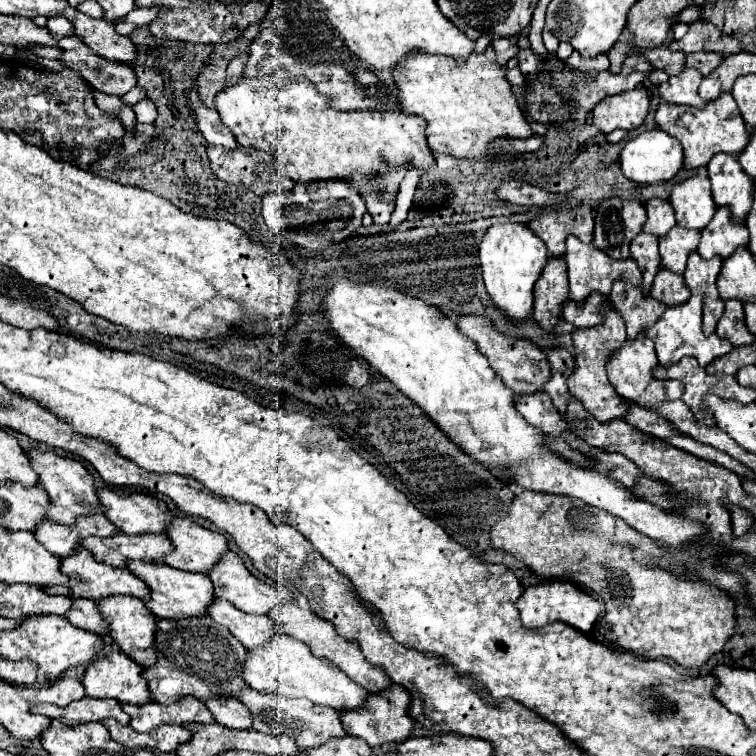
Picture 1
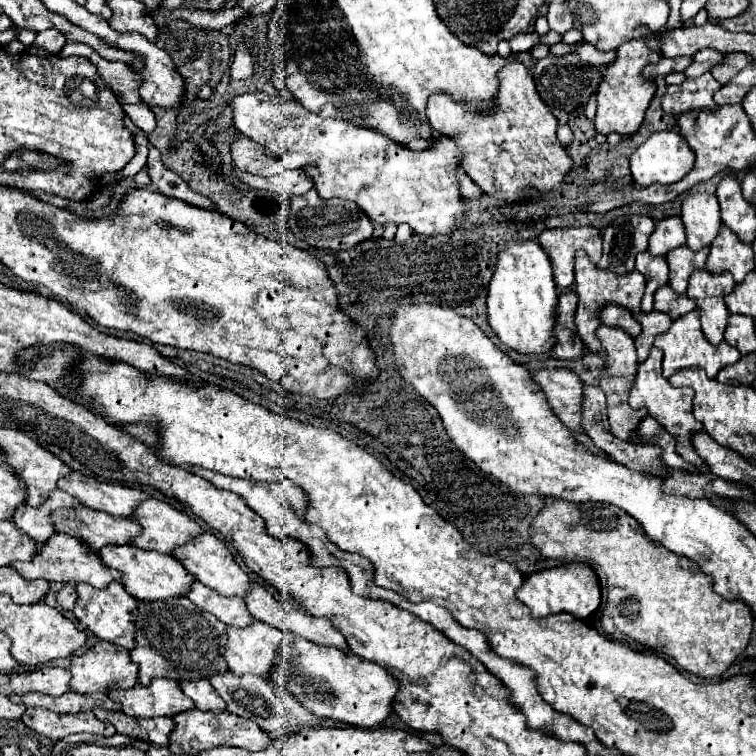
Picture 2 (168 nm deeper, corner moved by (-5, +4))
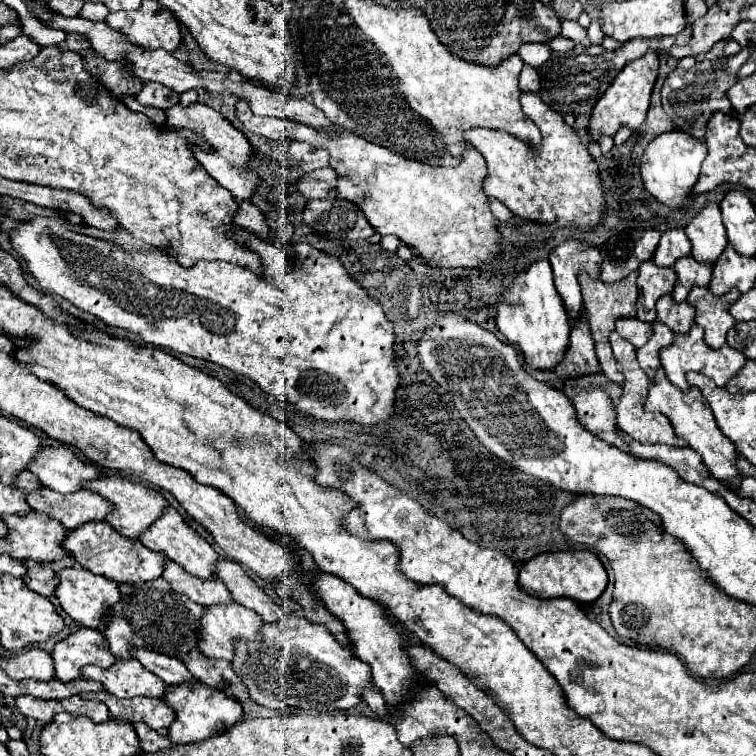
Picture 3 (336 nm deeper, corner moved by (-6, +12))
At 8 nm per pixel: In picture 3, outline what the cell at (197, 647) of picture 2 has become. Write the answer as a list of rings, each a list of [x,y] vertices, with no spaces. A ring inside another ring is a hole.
[[[164,578],[138,584],[120,584],[120,600],[114,604],[114,608],[110,608],[104,636],[110,644],[110,652],[122,660],[128,660],[128,650],[132,646],[176,658],[178,654],[198,648],[198,618],[202,612],[204,608],[200,604],[192,602],[184,594],[174,592]]]

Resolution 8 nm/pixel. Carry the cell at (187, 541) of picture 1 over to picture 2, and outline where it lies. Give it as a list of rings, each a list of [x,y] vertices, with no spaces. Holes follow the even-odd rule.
[[[145,500],[137,508],[137,520],[143,526],[143,534],[133,540],[143,550],[155,550],[161,554],[175,552],[181,544],[201,536],[203,528],[197,526],[185,512],[175,510],[161,500]]]

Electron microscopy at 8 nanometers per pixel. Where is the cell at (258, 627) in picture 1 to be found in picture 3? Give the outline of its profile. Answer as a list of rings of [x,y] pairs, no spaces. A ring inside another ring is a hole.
[[[166,560],[162,578],[170,584],[170,588],[174,588],[174,592],[186,594],[196,604],[210,606],[210,604],[232,602],[230,592],[226,590],[226,586],[222,582],[218,582],[216,578],[214,580],[202,580],[202,578],[190,576],[182,568],[178,568],[178,564],[174,564],[172,560]]]

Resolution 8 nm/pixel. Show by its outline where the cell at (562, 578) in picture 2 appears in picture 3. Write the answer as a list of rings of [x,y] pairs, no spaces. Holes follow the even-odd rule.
[[[570,550],[570,552],[548,552],[534,556],[520,568],[518,584],[522,590],[536,598],[572,598],[574,602],[594,602],[600,598],[608,584],[608,574],[600,558],[590,550]]]

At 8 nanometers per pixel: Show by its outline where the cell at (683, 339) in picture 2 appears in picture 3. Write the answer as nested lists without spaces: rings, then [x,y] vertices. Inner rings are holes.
[[[692,326],[692,330],[684,336],[674,336],[674,344],[664,348],[660,352],[660,360],[662,360],[662,368],[666,372],[666,376],[670,378],[672,384],[676,384],[678,388],[682,388],[682,392],[690,390],[690,384],[686,382],[686,372],[702,372],[704,376],[710,376],[720,388],[726,386],[726,380],[730,380],[730,376],[736,376],[740,372],[740,368],[746,364],[746,356],[742,356],[742,352],[722,346],[720,350],[710,348],[704,338],[702,338],[702,328],[700,326]]]

